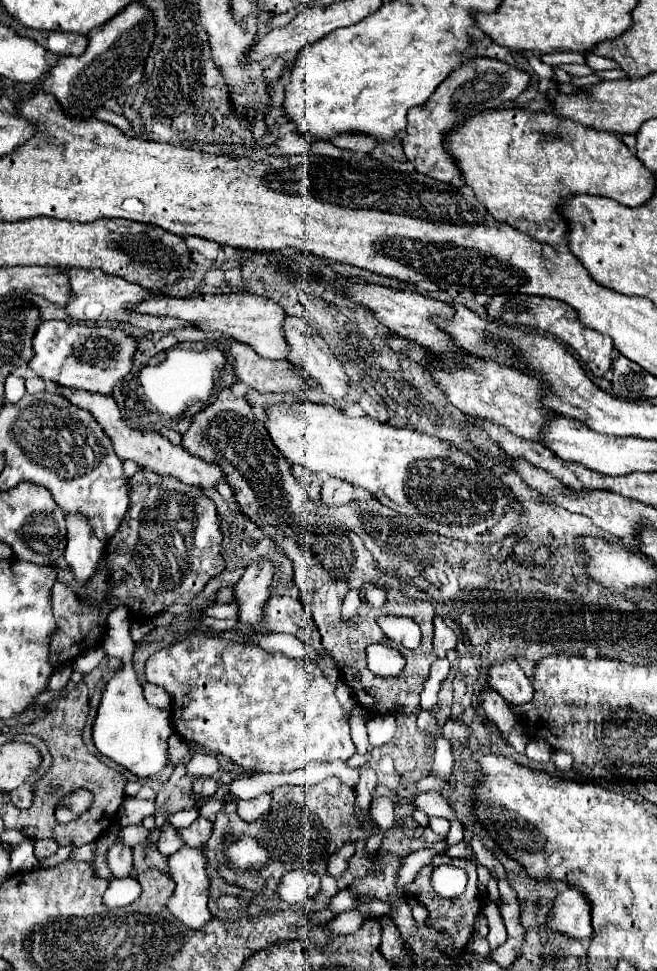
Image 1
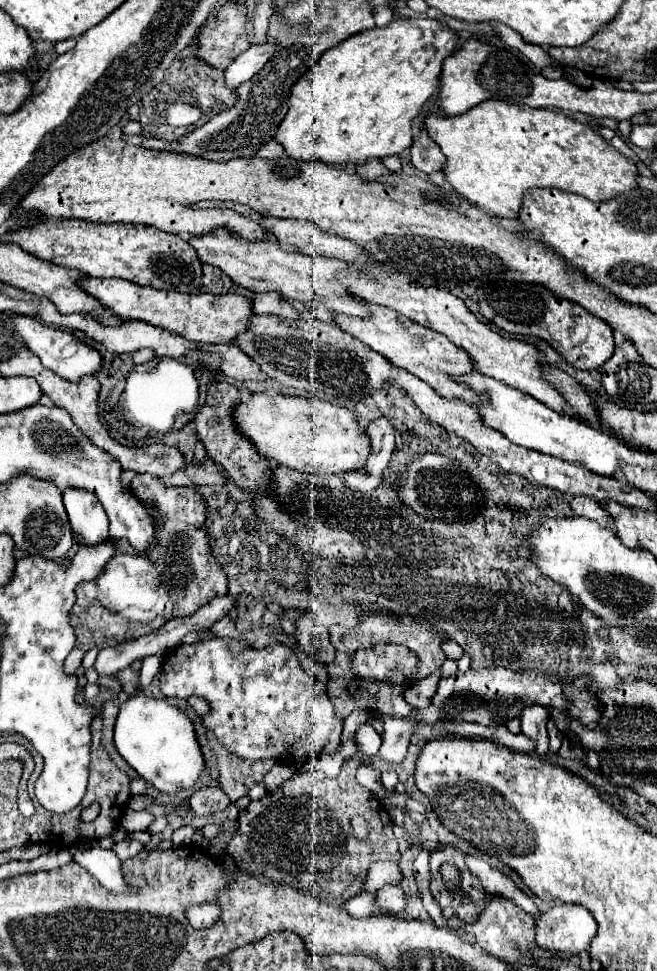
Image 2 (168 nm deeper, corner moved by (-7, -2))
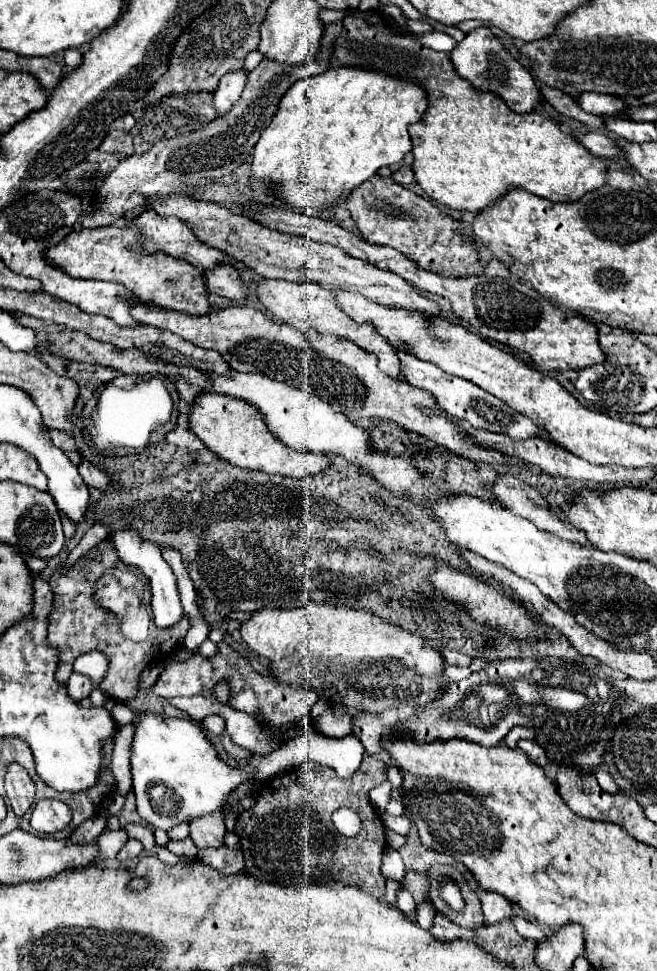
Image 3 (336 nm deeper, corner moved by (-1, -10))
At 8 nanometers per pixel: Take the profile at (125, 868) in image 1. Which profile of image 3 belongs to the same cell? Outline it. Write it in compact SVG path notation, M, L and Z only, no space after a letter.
M128 840L124 846L122 846L122 850L118 852L118 860L122 862L122 860L132 860L132 858L138 858L140 854L142 854L142 844L138 842L138 840Z

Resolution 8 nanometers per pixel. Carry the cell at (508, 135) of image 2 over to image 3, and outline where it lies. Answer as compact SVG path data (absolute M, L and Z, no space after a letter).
M352 10L342 20L342 34L336 38L330 52L332 66L354 66L388 72L392 76L416 80L428 92L428 108L420 122L410 126L412 154L414 154L414 174L422 190L436 202L452 210L468 210L472 214L482 212L492 206L498 198L506 196L512 188L530 190L552 202L576 202L584 194L602 188L606 180L608 166L586 150L570 132L560 130L558 124L542 114L514 114L496 94L474 94L450 66L450 58L442 52L422 46L418 40L404 36L384 22L378 10Z

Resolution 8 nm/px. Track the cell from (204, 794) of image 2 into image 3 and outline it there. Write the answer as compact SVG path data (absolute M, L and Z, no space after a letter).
M220 810L190 820L190 838L194 840L198 848L222 846L224 834L226 834L226 826L224 826L224 818Z

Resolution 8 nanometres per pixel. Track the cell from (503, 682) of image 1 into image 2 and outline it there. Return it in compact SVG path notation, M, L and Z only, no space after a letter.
M530 706L522 712L520 722L522 722L522 734L530 738L536 746L534 752L538 756L544 756L548 752L548 732L546 732L546 720L548 712L542 706Z

